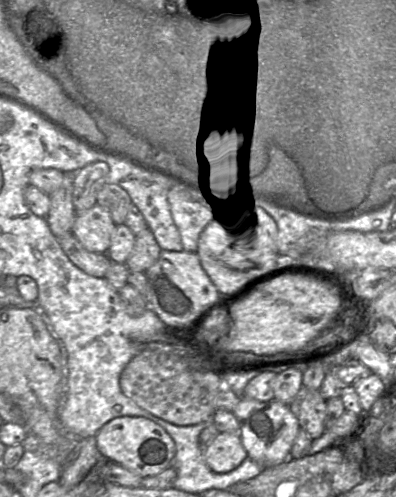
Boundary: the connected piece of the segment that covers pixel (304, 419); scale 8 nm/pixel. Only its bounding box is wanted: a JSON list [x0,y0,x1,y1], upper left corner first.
[289,385,326,440]

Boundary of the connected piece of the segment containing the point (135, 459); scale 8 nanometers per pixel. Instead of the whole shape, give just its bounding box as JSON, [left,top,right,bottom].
[95,416,176,477]

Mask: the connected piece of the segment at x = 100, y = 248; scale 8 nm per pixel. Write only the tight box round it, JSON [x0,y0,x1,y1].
[72,203,114,254]

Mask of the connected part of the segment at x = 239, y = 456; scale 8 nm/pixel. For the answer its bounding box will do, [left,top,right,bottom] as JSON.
[203,432,248,474]

